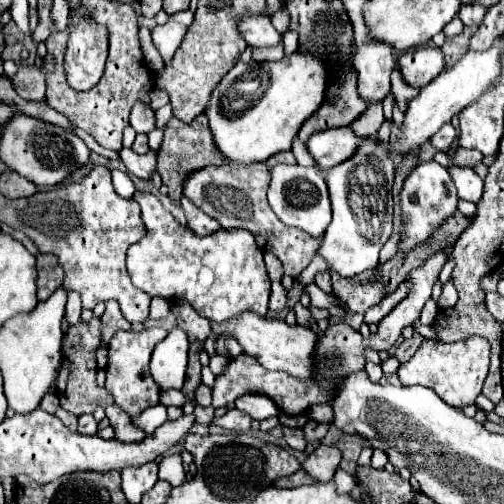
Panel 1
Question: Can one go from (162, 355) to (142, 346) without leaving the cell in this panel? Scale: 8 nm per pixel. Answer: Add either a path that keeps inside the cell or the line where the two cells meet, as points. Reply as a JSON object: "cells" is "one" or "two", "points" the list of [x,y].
{"cells":"two","points":[[160,391],[159,387],[155,384],[155,381],[151,376],[150,361],[155,346],[167,337],[168,332]]}

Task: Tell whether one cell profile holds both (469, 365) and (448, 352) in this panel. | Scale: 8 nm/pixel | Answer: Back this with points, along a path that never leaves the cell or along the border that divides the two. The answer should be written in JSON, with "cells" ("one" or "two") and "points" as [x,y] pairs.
{"cells":"one","points":[[456,362]]}

